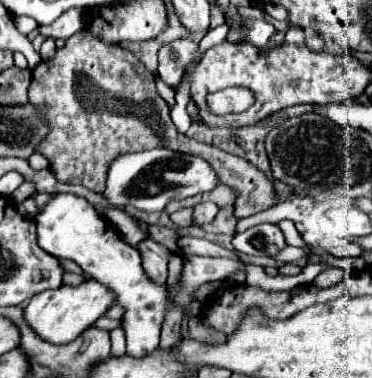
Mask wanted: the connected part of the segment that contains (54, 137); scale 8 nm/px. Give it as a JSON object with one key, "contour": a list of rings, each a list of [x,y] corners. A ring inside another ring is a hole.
{"contour":[[[88,27],[74,33],[64,49],[56,51],[54,59],[36,65],[28,99],[48,115],[52,131],[38,151],[48,157],[50,169],[62,183],[78,183],[94,193],[102,193],[102,187],[106,185],[106,167],[114,155],[164,147],[206,159],[216,171],[220,183],[234,191],[236,219],[266,211],[276,203],[272,183],[262,171],[214,145],[178,133],[170,119],[168,103],[156,91],[154,73],[150,73],[134,53],[120,45],[102,41]]]}

